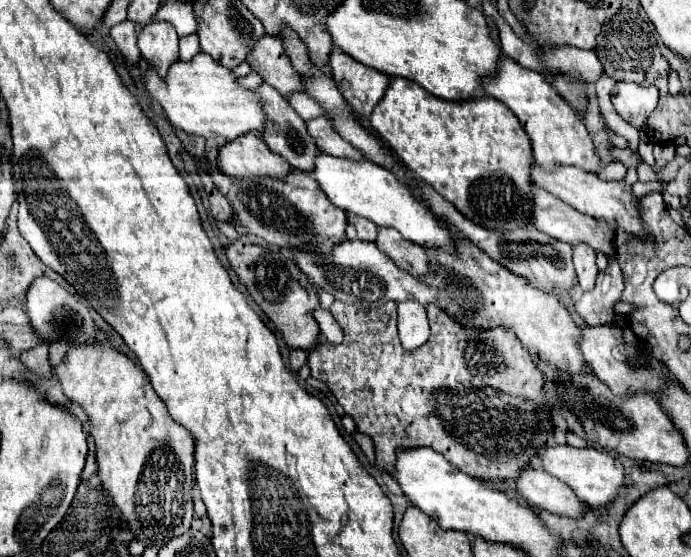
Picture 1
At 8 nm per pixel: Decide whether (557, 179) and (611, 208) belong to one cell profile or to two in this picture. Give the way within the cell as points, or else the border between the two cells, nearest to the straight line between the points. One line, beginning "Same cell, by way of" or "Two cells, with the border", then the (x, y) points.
Same cell, by way of (585, 193)

